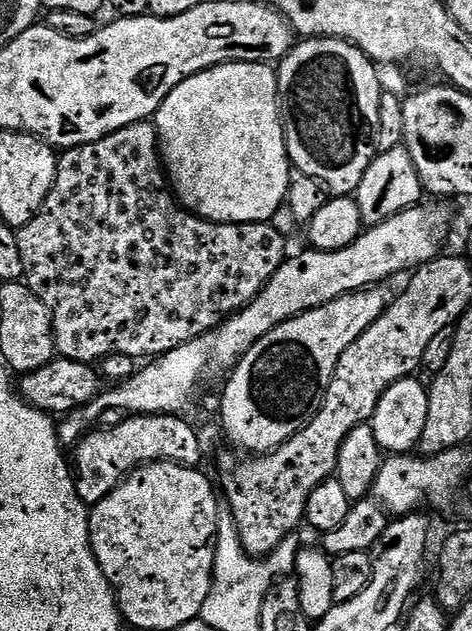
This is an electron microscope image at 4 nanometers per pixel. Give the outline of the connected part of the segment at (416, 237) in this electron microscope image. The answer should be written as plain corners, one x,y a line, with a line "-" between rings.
416,206
389,218
380,224
372,224
366,230
360,232
359,236
349,246
341,250
332,252
317,252
306,250
288,255
283,261
283,265
269,278
269,282
244,308
227,317
218,328
212,332
206,332
203,336
193,338
173,350
163,353
161,356
154,357
150,362
138,369
135,375
129,380
122,381
112,392
107,390
100,391
99,395
93,397
87,404
82,404
79,408
74,408
66,413
58,421
59,443
63,446
74,446
79,443
82,436
86,436
100,423
103,412
123,412
119,414
138,414
141,416
161,416
164,414
183,414
190,406
191,399
195,396
195,391
199,388
199,383
207,376
210,368
227,368
239,363
239,360
249,349
256,344
269,330
281,326
294,316
300,316
302,312
313,310
317,306
325,306
331,300
341,298
350,292
362,292
372,286
382,285
382,280
387,280
390,276
395,276
398,272
410,273
423,264
427,264
436,259
444,251
443,248
443,227
447,224
447,216
439,208
423,208

